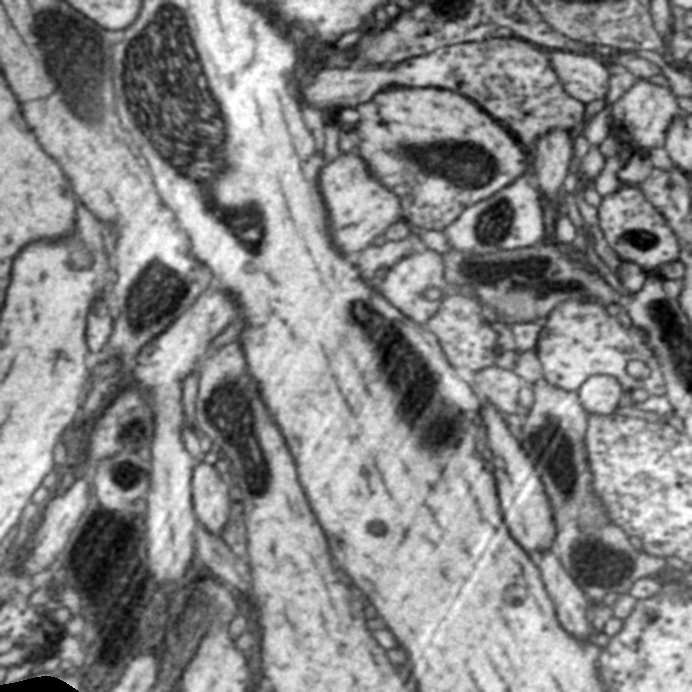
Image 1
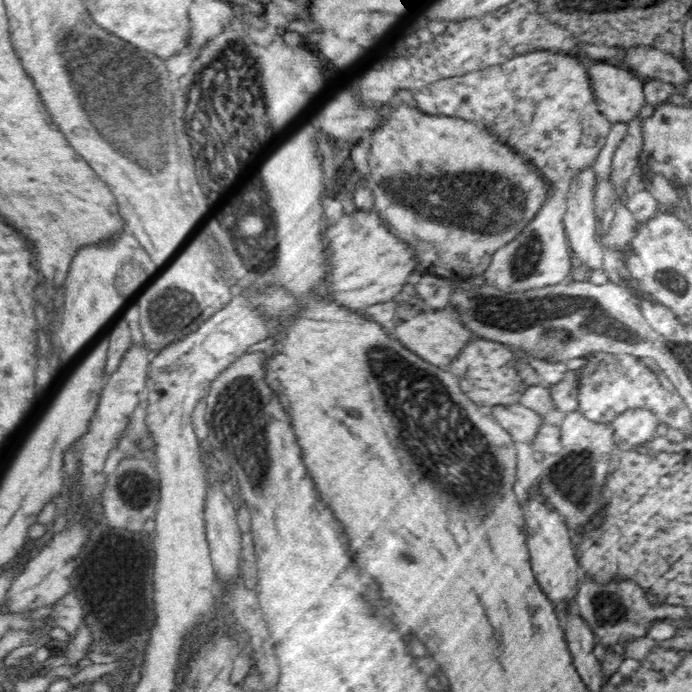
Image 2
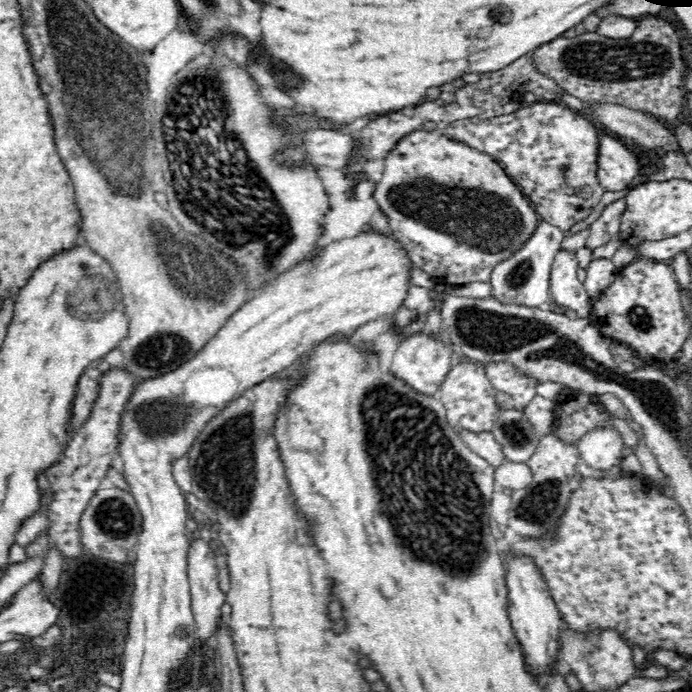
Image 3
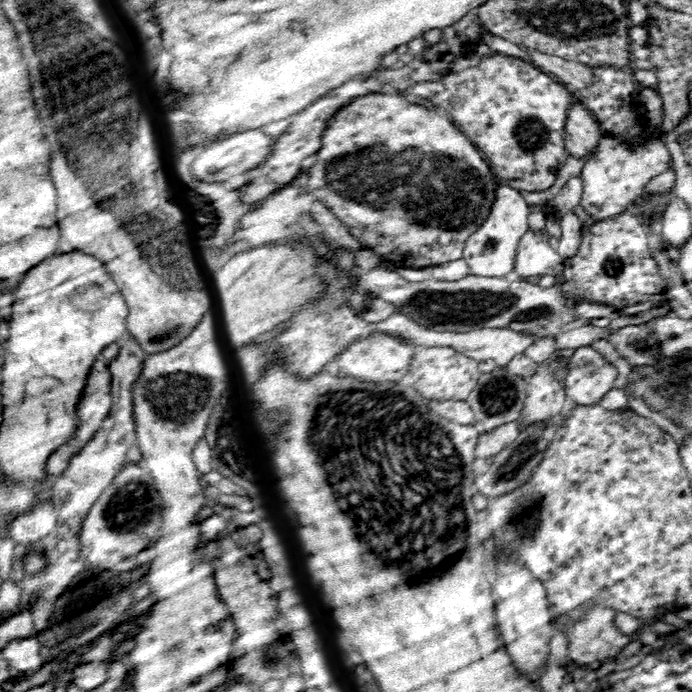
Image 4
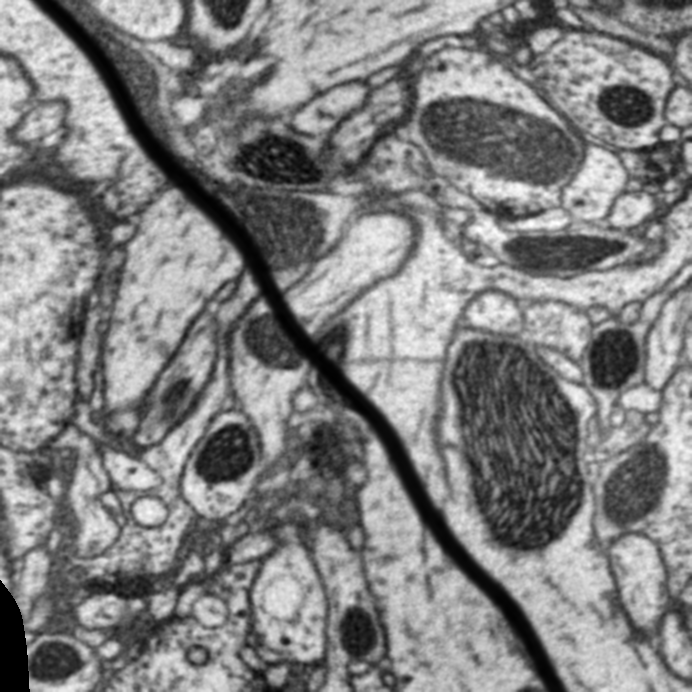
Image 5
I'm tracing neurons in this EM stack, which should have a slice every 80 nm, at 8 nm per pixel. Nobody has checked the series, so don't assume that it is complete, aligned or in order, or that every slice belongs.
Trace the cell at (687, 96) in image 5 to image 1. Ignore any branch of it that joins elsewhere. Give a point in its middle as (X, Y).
(585, 78)

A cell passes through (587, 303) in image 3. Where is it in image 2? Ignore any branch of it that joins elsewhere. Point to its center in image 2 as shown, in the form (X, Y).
(580, 219)

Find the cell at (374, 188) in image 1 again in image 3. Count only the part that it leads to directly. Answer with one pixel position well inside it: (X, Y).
(353, 281)

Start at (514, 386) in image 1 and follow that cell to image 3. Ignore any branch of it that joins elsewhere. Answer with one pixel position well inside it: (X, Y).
(485, 444)

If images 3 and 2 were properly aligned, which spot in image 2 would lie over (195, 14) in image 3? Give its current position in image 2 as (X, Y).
(216, 6)

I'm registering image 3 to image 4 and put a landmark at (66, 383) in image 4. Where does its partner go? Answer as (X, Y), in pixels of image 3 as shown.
(46, 395)

